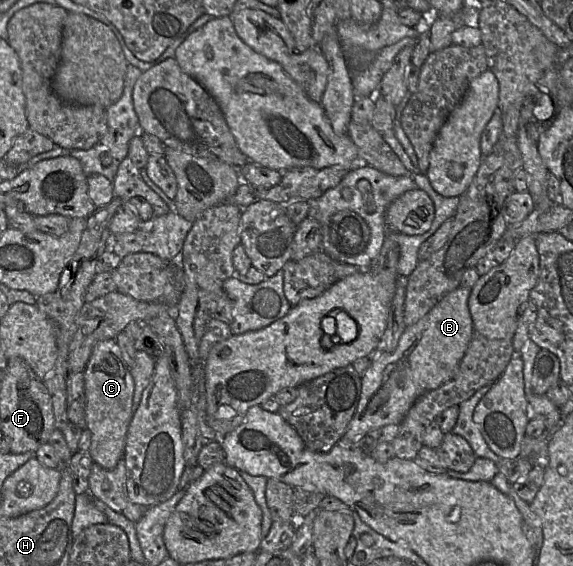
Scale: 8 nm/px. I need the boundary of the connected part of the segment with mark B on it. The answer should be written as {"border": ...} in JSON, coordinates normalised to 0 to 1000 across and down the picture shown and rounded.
{"border":[[[805,505],[785,516],[735,565],[709,578],[686,622],[663,622],[630,666],[628,707],[597,784],[616,784],[642,763],[672,751],[698,751],[731,701],[792,666],[827,588],[817,541],[820,519],[822,511]]]}

